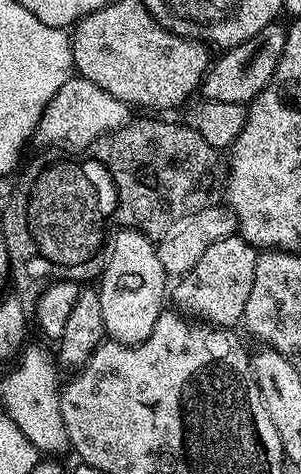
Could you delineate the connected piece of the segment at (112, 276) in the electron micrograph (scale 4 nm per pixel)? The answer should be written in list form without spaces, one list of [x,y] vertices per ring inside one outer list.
[[[123,228],[113,233],[109,241],[110,253],[106,265],[100,268],[100,281],[97,285],[105,335],[117,344],[139,344],[152,334],[156,318],[164,310],[162,304],[168,300],[168,275],[158,257],[155,241],[134,228]]]

